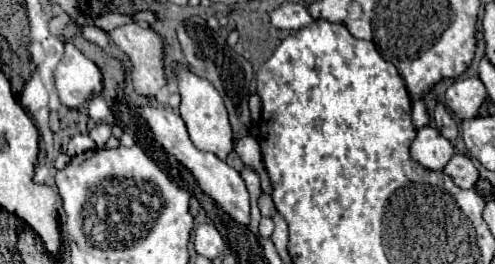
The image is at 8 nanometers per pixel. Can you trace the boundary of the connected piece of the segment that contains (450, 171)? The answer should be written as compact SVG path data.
M458 153L448 161L448 165L444 167L444 173L462 189L472 189L478 179L478 171L474 163L468 157Z

